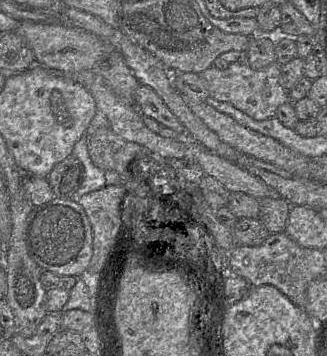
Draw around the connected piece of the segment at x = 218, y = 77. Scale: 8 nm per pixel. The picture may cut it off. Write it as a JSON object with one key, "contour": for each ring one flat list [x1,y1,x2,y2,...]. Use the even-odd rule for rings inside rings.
{"contour":[[276,62,259,70,252,69,247,63,230,64,226,69,211,66,199,75,206,82,210,97,232,104,255,120,261,121,275,116,277,108,290,101,289,91,279,84,280,65]]}

